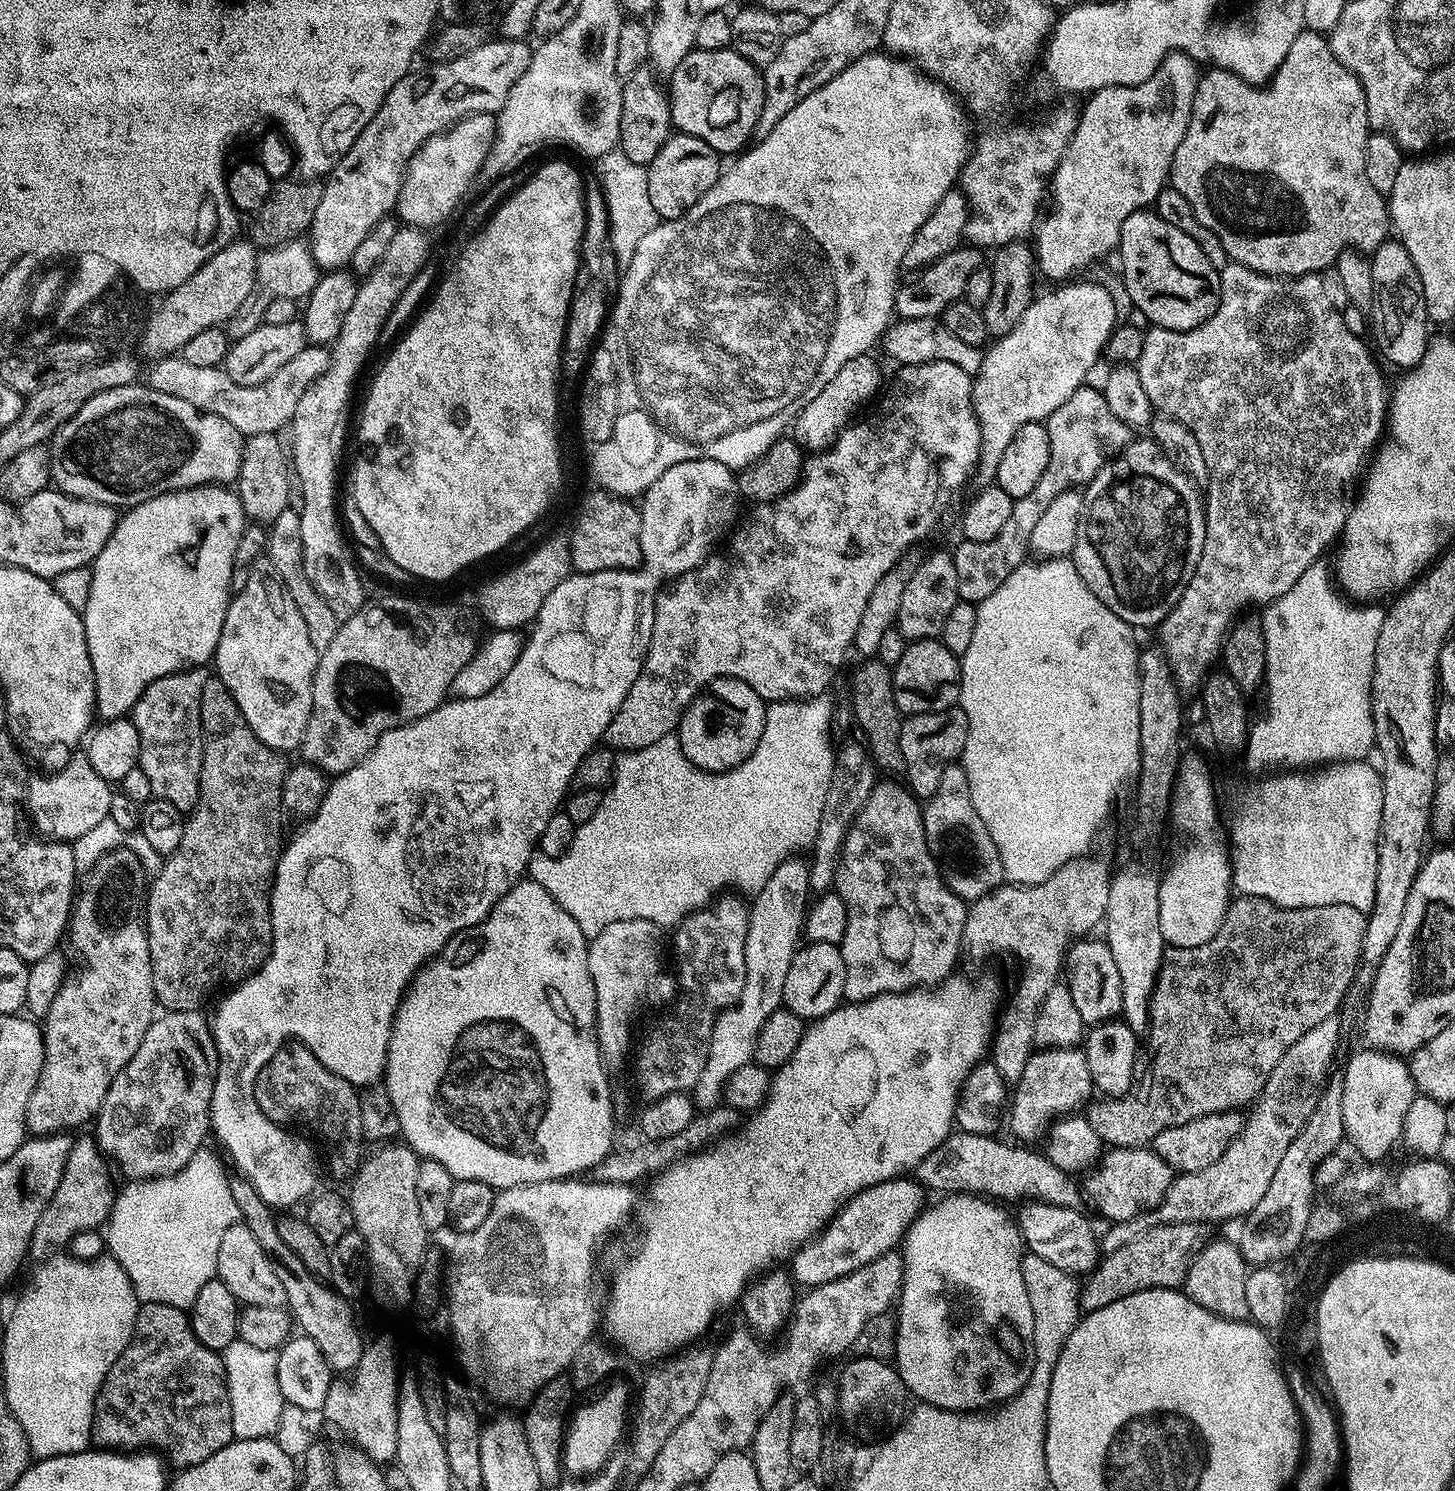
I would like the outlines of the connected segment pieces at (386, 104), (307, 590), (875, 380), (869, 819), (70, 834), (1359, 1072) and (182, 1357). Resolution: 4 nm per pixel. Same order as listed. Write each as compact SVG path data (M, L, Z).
M490 38L482 46L478 46L478 50L474 50L471 54L466 54L463 58L454 58L453 60L442 60L439 62L429 63L429 68L424 68L421 72L417 70L409 70L404 77L394 86L394 90L390 90L390 94L386 94L386 98L382 102L382 106L378 110L378 114L374 114L374 118L370 118L370 122L362 130L362 134L358 134L358 138L354 142L354 146L350 146L350 150L346 150L346 154L336 165L332 167L332 171L328 173L323 181L324 189L322 190L322 202L318 202L318 210L314 213L314 222L310 229L310 247L312 256L316 260L317 268L321 270L340 270L345 266L351 265L354 249L362 243L362 238L366 238L366 234L370 234L370 230L374 230L374 226L378 226L378 222L385 219L395 209L400 191L404 185L404 174L408 171L408 164L416 157L416 151L430 139L440 132L445 132L451 128L453 124L459 120L464 120L468 116L474 114L486 114L487 112L498 114L502 110L502 106L506 106L506 98L510 98L510 89L514 87L514 82L518 82L518 78L522 78L522 74L526 74L526 66L530 66L530 58L533 49L524 45L523 39L509 40L507 38Z
M292 506L282 510L282 514L278 514L278 518L274 518L267 533L266 560L268 556L269 562L272 563L273 570L271 569L271 571L274 573L275 579L284 585L294 606L298 606L298 614L302 614L302 622L306 622L306 634L310 634L310 642L314 642L314 646L318 650L328 648L330 642L334 642L334 634L338 634L341 621L337 620L334 610L330 610L330 606L326 606L326 602L320 597L318 590L314 590L314 586L306 574L306 566L302 558L302 522L299 511Z
M865 354L846 362L846 366L842 366L842 370L838 370L838 374L834 374L834 378L830 378L830 382L826 382L800 411L800 415L794 421L794 429L796 428L794 439L801 449L827 448L836 439L836 434L853 419L852 411L863 400L870 399L872 395L875 397L881 391L880 368L871 360L872 358L871 355Z
M877 783L846 834L836 867L834 891L846 904L846 934L838 946L848 975L844 983L845 1001L859 1002L891 992L943 984L953 973L956 959L962 956L963 926L969 905L946 887L940 869L926 842L921 801L903 783Z
M87 755L72 756L61 772L53 776L36 776L26 784L26 812L32 815L31 827L43 839L53 842L75 842L82 834L94 830L98 822L108 819L110 798L114 795L109 781L103 780L90 766Z
M1364 1046L1361 1052L1356 1052L1348 1060L1348 1065L1342 1073L1344 1089L1342 1090L1342 1122L1347 1143L1356 1147L1356 1152L1368 1162L1383 1161L1383 1156L1392 1147L1401 1143L1403 1134L1403 1119L1410 1108L1413 1099L1418 1095L1416 1083L1408 1069L1408 1060L1391 1052L1381 1052L1378 1048Z
M162 1302L139 1305L132 1340L110 1366L100 1387L92 1415L92 1444L100 1450L151 1450L166 1458L173 1469L183 1470L198 1462L206 1462L210 1454L218 1454L222 1446L231 1444L232 1411L224 1357L194 1338L189 1313Z

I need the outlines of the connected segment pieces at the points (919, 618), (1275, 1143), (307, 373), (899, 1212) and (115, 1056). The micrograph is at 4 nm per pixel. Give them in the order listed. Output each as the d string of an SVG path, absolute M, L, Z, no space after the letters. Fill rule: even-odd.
M951 551L936 552L913 570L904 581L902 602L896 615L895 627L904 636L905 641L935 640L940 635L950 610L961 603L958 594L958 577L954 571Z
M1333 1018L1318 1022L1318 1026L1306 1030L1306 1034L1302 1034L1286 1054L1282 1054L1266 1086L1251 1105L1252 1113L1247 1113L1244 1129L1234 1142L1230 1142L1226 1154L1202 1170L1186 1172L1173 1179L1162 1202L1154 1209L1159 1223L1208 1226L1211 1220L1243 1218L1258 1206L1262 1194L1266 1194L1266 1186L1270 1186L1270 1178L1274 1178L1274 1170L1278 1170L1278 1162L1282 1162L1282 1154L1286 1154L1290 1142L1298 1138L1320 1097L1322 1085L1329 1075L1328 1067L1340 1044L1338 1021Z
M305 346L296 357L290 358L290 362L286 362L286 366L282 366L282 370L278 370L278 374L274 374L274 378L266 378L264 384L238 386L238 382L234 382L226 375L223 367L193 366L191 362L184 360L183 355L173 354L161 356L153 363L156 365L149 370L146 384L147 387L158 390L162 394L174 394L174 398L182 398L182 402L190 402L190 406L230 422L230 426L234 426L234 430L238 430L241 436L247 438L254 434L277 433L287 429L294 418L294 410L298 410L298 402L302 402L302 394L306 394L306 390L310 390L312 383L328 368L329 359L330 352L327 347Z
M901 1174L894 1180L887 1180L881 1184L870 1186L862 1190L857 1196L852 1196L840 1205L839 1212L824 1225L823 1230L817 1236L807 1240L803 1246L790 1258L792 1272L790 1276L797 1285L815 1286L825 1284L831 1280L837 1280L839 1276L848 1276L854 1270L874 1262L879 1256L885 1256L886 1253L893 1251L903 1241L904 1234L908 1230L908 1225L922 1212L926 1206L924 1195L926 1189L916 1179L909 1178Z
M136 855L132 859L132 960L92 960L81 963L73 976L68 974L63 977L63 983L49 1003L48 1013L42 1018L44 1065L34 1086L34 1094L30 1094L24 1119L25 1129L33 1137L64 1134L72 1130L68 1128L76 1128L87 1120L89 1123L100 1111L102 1098L106 1098L106 1090L110 1090L110 1082L114 1082L122 1066L134 1058L134 1050L138 1050L146 1030L150 1030L152 1021L158 1015L148 933L142 919L145 896L146 872L141 867L141 857Z

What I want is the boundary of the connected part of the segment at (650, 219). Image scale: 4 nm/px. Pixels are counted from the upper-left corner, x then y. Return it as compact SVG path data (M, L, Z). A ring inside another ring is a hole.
M619 150L607 152L599 157L598 164L600 164L598 179L601 188L604 189L612 227L612 249L616 255L617 265L625 266L634 256L638 242L641 242L650 230L654 230L658 223L654 206L650 203L648 169L638 162L630 162L630 158L626 158L626 154Z

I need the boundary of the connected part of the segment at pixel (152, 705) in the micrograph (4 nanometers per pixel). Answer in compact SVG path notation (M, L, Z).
M201 666L158 678L146 686L130 713L140 739L138 766L150 782L153 797L178 806L178 810L185 814L191 812L198 802L204 749L200 707L202 686L206 686L209 675L209 669Z

